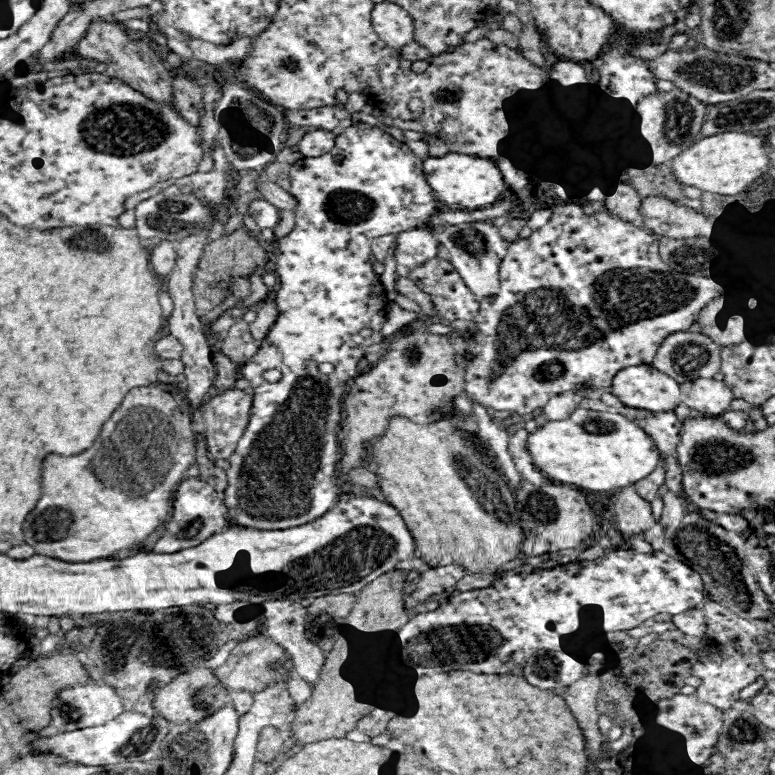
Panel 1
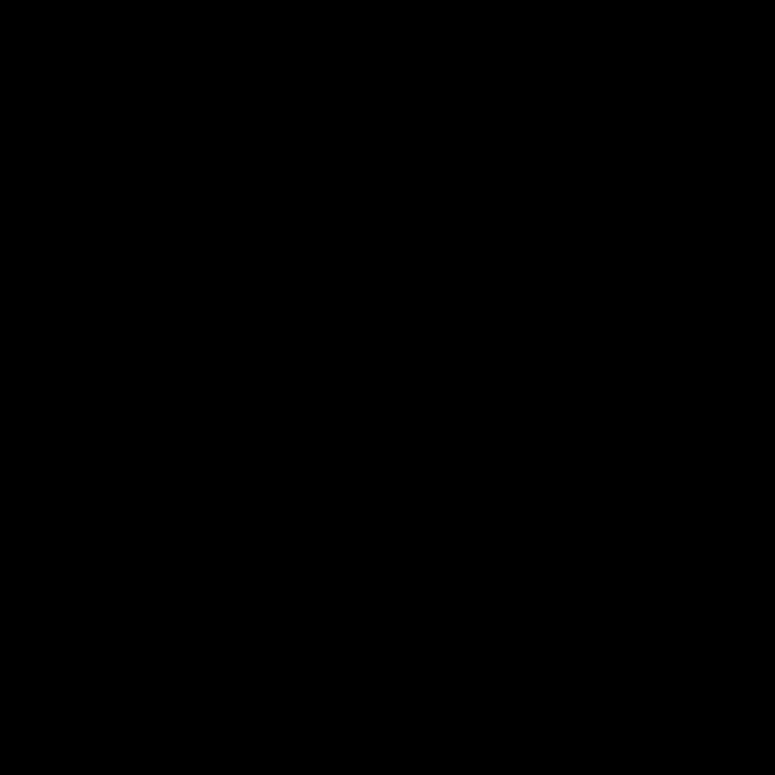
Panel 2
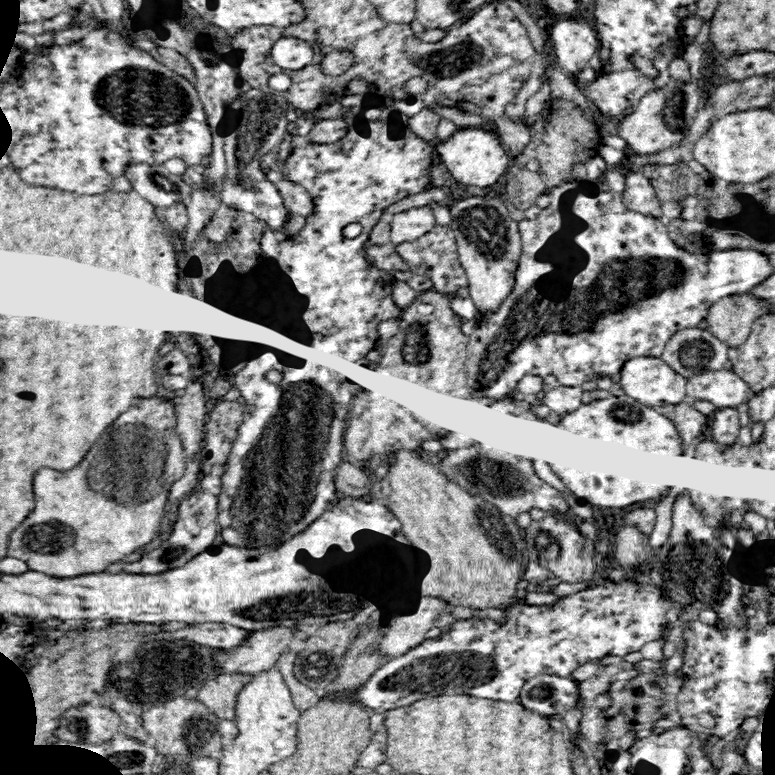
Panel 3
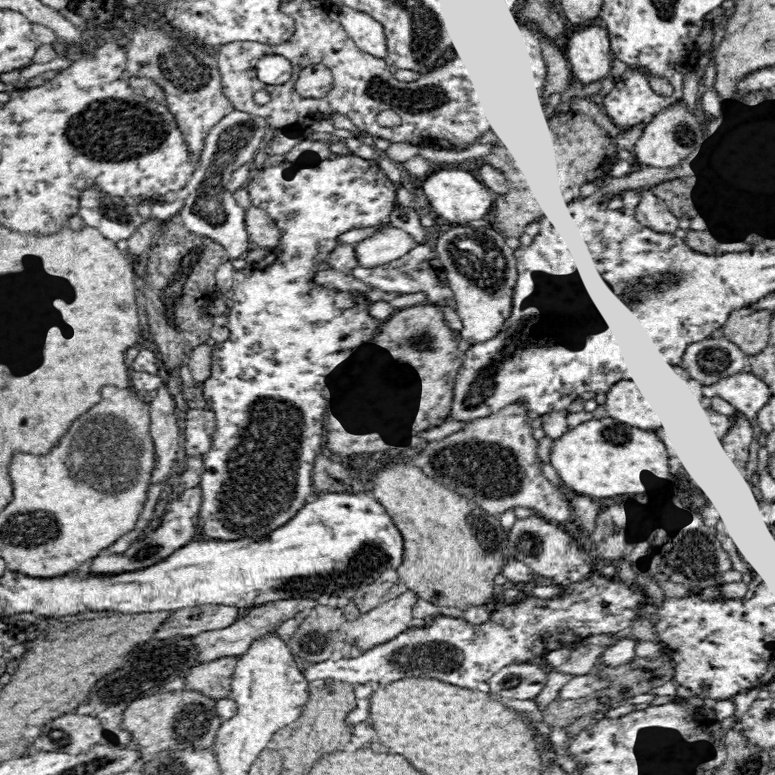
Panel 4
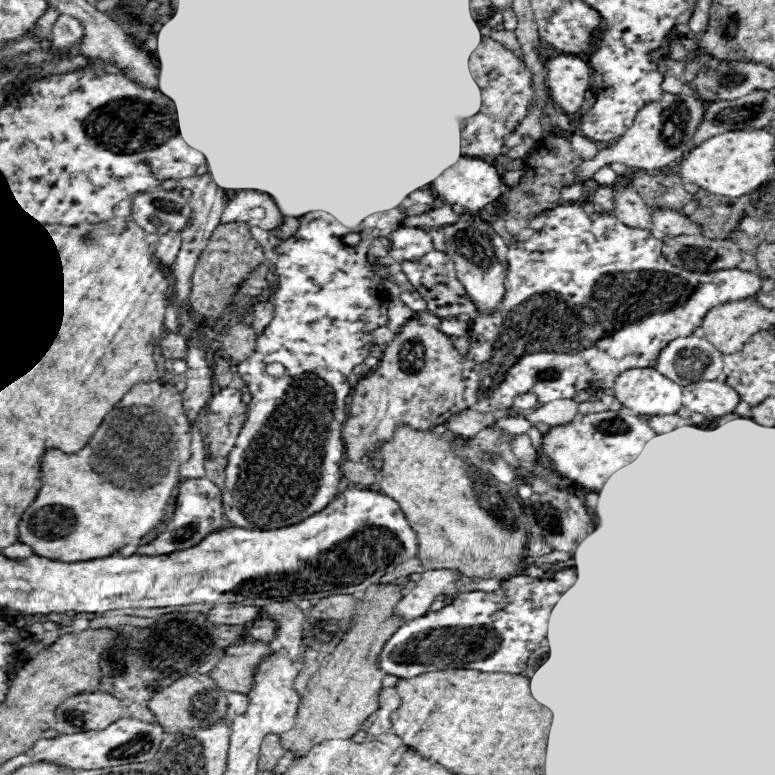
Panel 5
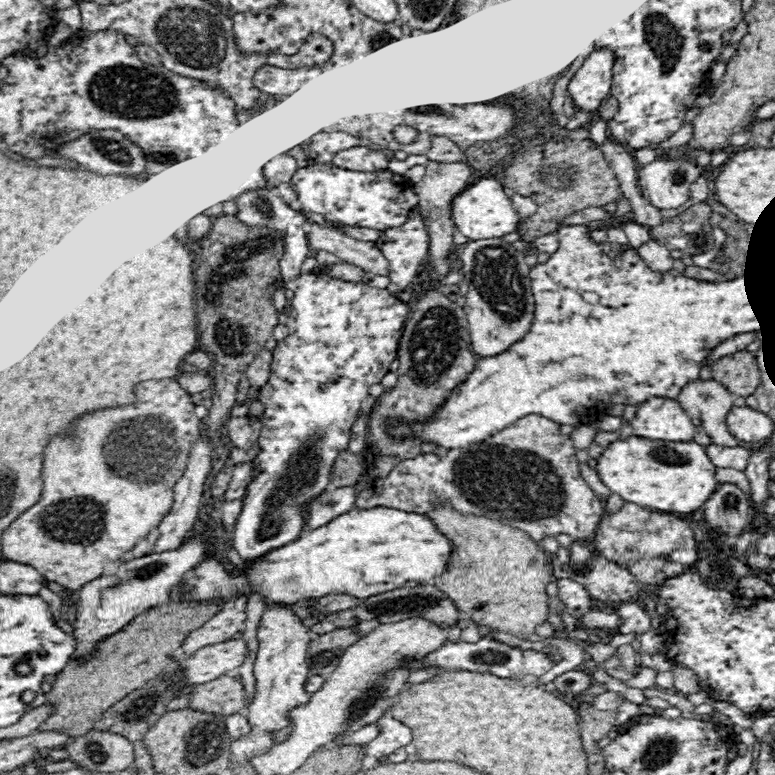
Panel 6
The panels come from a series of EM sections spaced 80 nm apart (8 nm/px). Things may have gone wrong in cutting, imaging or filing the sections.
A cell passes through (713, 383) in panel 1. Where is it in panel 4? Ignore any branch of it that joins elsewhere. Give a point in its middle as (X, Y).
(750, 395)

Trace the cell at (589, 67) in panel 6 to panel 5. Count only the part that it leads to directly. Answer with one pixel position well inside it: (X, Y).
(568, 77)

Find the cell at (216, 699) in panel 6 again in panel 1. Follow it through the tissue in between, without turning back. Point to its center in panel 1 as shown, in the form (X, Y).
(258, 663)

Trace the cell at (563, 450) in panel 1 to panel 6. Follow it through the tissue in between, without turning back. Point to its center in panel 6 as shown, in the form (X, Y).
(667, 476)

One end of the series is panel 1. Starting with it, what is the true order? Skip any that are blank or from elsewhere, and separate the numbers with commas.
1, 5, 3, 4, 6

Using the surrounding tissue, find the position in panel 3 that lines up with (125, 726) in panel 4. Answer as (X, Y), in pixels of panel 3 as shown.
(140, 729)

